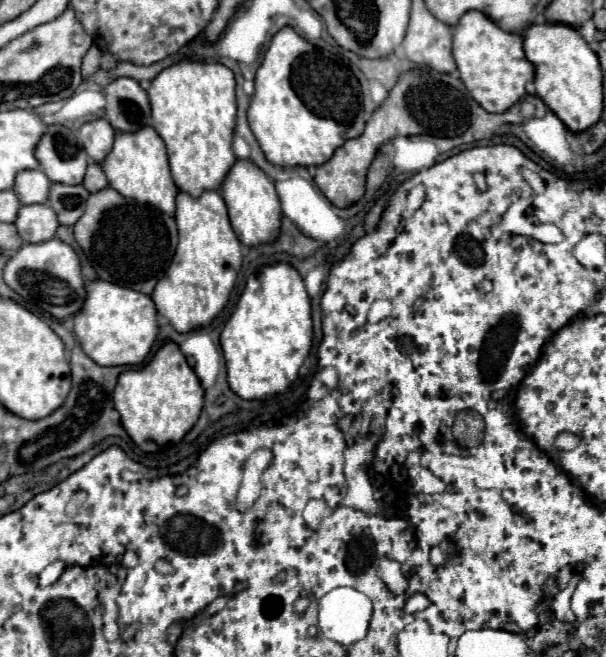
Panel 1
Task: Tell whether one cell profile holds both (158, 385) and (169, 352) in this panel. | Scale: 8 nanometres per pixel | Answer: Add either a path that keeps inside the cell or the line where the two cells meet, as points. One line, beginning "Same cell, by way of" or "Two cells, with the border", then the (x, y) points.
Same cell, by way of (159, 368)

